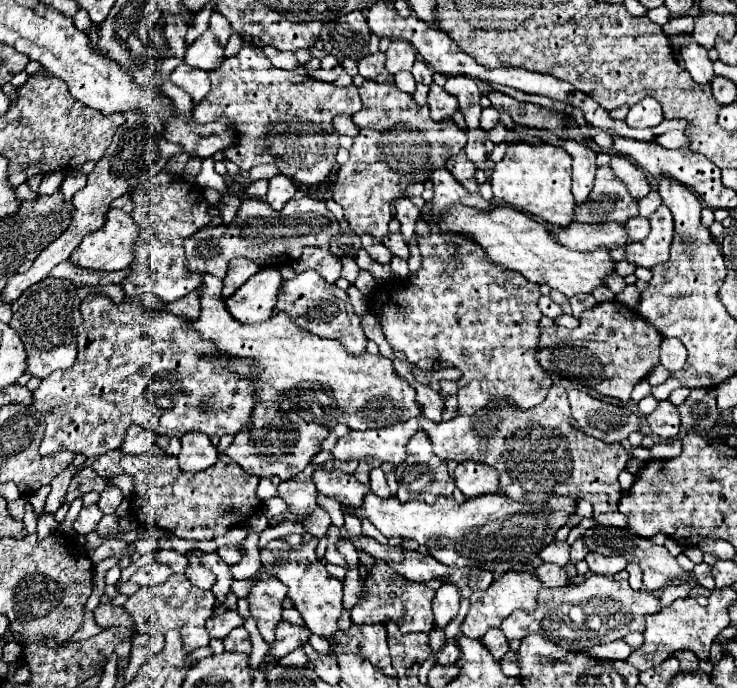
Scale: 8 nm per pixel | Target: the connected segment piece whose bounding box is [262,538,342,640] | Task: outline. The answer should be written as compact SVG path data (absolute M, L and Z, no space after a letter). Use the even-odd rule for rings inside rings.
M318 538L304 542L296 548L290 548L286 540L272 540L262 548L262 564L268 572L272 572L282 584L288 586L288 598L294 602L296 610L302 614L304 624L310 632L326 636L332 640L332 634L338 632L338 618L342 612L342 582L332 578L324 564L316 556Z

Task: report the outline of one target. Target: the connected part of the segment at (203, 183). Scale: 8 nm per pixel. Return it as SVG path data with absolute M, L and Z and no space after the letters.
M212 158L203 161L201 170L195 177L195 183L205 189L210 187L216 191L226 191L224 178L215 171Z

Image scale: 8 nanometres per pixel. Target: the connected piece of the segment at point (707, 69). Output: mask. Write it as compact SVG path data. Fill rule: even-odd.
M688 34L688 48L684 48L684 52L680 52L680 58L686 64L686 70L690 72L690 76L700 82L700 84L708 84L714 80L714 70L712 70L712 62L706 54L704 48L700 48L700 44L696 44L696 40L692 40L692 36Z

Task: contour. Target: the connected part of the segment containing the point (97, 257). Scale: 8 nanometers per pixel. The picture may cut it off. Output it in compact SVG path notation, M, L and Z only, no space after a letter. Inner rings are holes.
M108 208L106 212L106 222L100 230L84 236L84 240L80 242L80 246L72 252L70 262L76 266L84 266L84 268L94 268L94 270L122 270L128 268L132 262L132 246L138 238L138 226L134 224L134 220L116 208Z

